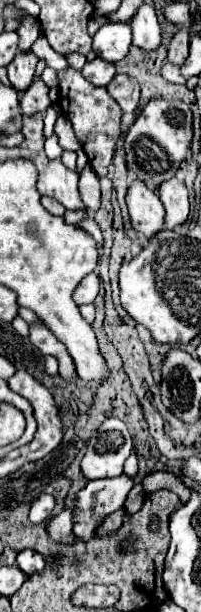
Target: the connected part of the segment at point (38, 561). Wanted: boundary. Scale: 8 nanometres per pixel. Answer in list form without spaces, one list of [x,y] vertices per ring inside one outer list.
[[[23,549],[21,553],[17,553],[17,567],[25,573],[25,577],[29,577],[29,575],[41,573],[45,569],[45,559],[41,553],[37,553],[33,549]]]

